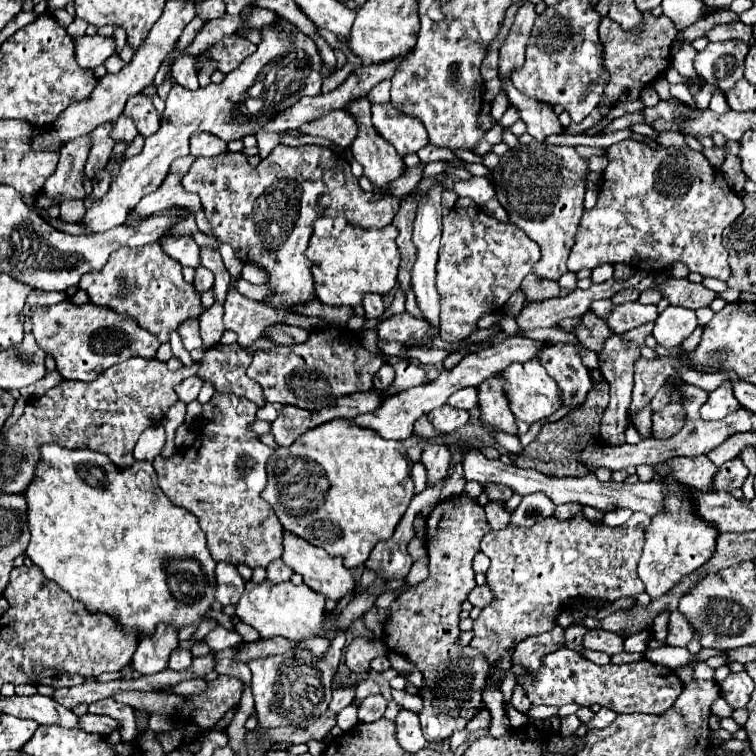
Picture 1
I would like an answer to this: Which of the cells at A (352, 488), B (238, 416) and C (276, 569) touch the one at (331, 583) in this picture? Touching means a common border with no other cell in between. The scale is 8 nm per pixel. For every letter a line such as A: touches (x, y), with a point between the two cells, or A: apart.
A: touches (321, 548)
B: touches (282, 544)
C: touches (287, 565)

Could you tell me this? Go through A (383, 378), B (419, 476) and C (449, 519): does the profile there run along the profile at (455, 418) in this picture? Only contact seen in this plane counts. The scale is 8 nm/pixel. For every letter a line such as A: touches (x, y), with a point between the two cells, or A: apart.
A: apart
B: apart
C: apart

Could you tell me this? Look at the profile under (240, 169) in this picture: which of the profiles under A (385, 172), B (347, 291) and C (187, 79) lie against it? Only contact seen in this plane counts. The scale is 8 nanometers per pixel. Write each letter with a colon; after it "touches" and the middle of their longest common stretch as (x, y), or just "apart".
A: touches (380, 195)
B: touches (312, 232)
C: apart

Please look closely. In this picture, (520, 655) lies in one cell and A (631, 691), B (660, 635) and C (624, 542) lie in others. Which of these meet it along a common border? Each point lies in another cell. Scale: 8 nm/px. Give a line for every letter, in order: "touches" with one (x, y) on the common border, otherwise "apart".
A: touches (543, 658)
B: apart
C: touches (532, 636)

